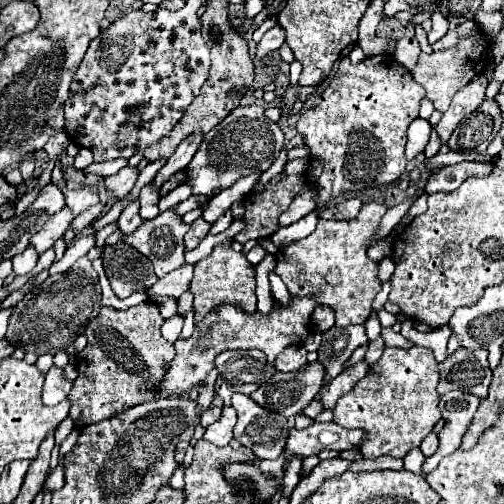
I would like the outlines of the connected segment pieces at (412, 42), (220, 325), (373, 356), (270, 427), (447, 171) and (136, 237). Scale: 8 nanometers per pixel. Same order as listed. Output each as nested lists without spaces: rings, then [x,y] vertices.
[[[401,38],[401,40],[397,42],[395,60],[397,60],[401,66],[405,66],[407,70],[411,70],[411,68],[415,66],[419,54],[421,54],[421,48],[419,48],[417,38]]]
[[[291,296],[291,304],[287,308],[279,306],[279,310],[271,310],[269,316],[261,316],[259,312],[247,314],[235,306],[219,306],[201,324],[195,326],[195,332],[187,340],[175,342],[175,358],[159,386],[153,386],[157,396],[181,396],[195,388],[213,366],[213,360],[223,350],[237,350],[237,348],[257,348],[267,354],[267,362],[275,362],[277,354],[283,352],[287,346],[303,344],[311,334],[311,314],[317,302],[313,298],[297,298]]]
[[[379,336],[379,338],[375,338],[373,342],[369,342],[369,344],[367,344],[367,354],[365,354],[365,360],[367,360],[367,364],[369,364],[369,366],[373,366],[373,364],[381,358],[383,348],[385,348],[385,342],[383,342],[383,338],[381,338],[381,336]]]
[[[243,394],[233,396],[233,408],[239,414],[235,438],[243,442],[243,446],[251,448],[259,460],[279,458],[289,434],[287,418],[263,410],[263,406],[257,406],[249,396]]]
[[[461,162],[461,164],[455,164],[455,166],[445,166],[427,180],[427,194],[453,192],[469,176],[481,176],[483,172],[485,172],[485,166],[479,164],[479,162]]]
[[[169,208],[157,218],[145,220],[133,234],[123,236],[123,242],[147,256],[155,266],[157,278],[163,278],[171,270],[183,266],[183,236],[187,230],[189,226],[183,224],[175,208]]]

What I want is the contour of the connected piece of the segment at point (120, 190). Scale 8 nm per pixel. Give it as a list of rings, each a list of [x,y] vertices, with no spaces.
[[[127,166],[127,168],[119,170],[115,176],[107,176],[107,178],[105,178],[105,186],[107,186],[107,190],[109,190],[115,198],[123,198],[123,196],[127,196],[127,194],[131,192],[131,188],[135,186],[137,176],[139,176],[139,168]]]

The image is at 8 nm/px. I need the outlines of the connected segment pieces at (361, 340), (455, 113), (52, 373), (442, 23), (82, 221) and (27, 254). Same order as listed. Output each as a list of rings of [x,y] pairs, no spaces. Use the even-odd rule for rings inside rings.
[[[333,326],[331,330],[323,332],[323,342],[319,346],[319,362],[327,370],[327,382],[333,380],[343,372],[345,362],[351,358],[355,348],[367,344],[365,328],[363,326]]]
[[[479,76],[475,78],[471,84],[467,84],[463,90],[459,90],[447,110],[447,114],[443,114],[441,122],[435,126],[437,134],[441,139],[441,145],[445,145],[451,132],[463,121],[463,116],[471,114],[477,110],[477,106],[481,104],[481,100],[485,98],[485,88],[487,88],[487,78]]]
[[[53,366],[47,372],[45,384],[43,384],[43,404],[45,406],[59,404],[61,400],[67,398],[67,394],[71,392],[71,386],[73,386],[73,382],[63,376],[63,368]]]
[[[435,12],[433,14],[433,30],[429,32],[429,38],[433,38],[431,42],[435,42],[435,36],[445,36],[447,28],[449,28],[449,20],[441,12]]]
[[[95,204],[95,206],[91,206],[91,208],[87,208],[85,212],[81,212],[73,222],[71,222],[71,226],[67,228],[67,232],[65,232],[65,242],[71,242],[77,234],[81,234],[95,218],[99,218],[99,214],[101,214],[101,210],[103,210],[103,204]]]
[[[27,246],[21,254],[17,254],[17,256],[13,258],[13,272],[15,272],[17,276],[19,276],[19,274],[27,274],[27,272],[31,272],[31,270],[35,268],[37,260],[39,260],[39,254],[35,254],[33,246]]]

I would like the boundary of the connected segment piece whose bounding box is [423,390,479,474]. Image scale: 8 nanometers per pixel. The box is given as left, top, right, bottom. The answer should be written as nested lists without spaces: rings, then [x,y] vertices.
[[[447,392],[441,396],[439,408],[445,420],[443,430],[439,432],[439,450],[429,456],[423,464],[423,474],[435,470],[435,466],[439,464],[439,460],[451,452],[455,452],[461,446],[461,438],[467,430],[467,426],[473,420],[473,414],[477,412],[479,406],[479,398],[467,392]]]

